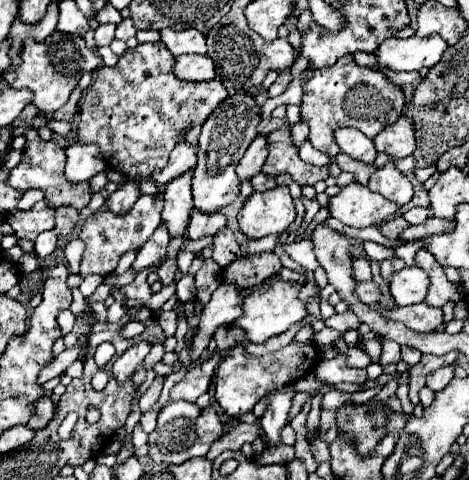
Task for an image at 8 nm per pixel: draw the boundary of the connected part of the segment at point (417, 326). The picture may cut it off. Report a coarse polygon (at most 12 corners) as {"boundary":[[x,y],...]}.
{"boundary":[[427,303],[383,311],[368,307],[413,331],[431,333],[443,323],[443,311]]}

